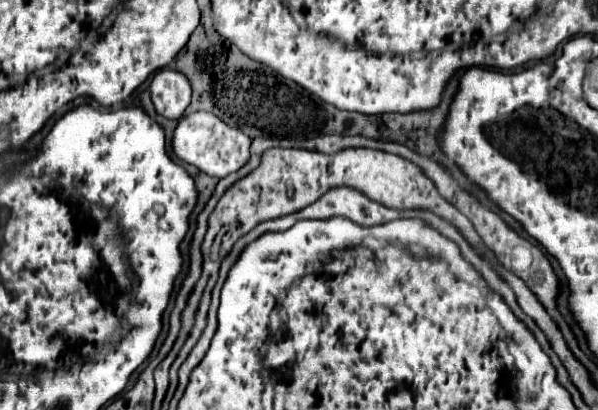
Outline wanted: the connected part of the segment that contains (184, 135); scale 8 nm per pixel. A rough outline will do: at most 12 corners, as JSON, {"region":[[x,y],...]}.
{"region":[[207,111],[177,123],[171,147],[225,177],[249,159],[251,139]]}

